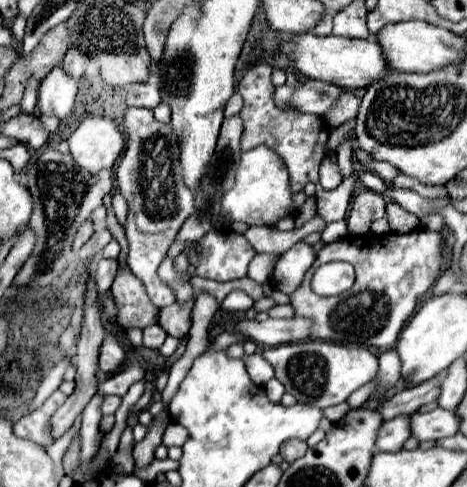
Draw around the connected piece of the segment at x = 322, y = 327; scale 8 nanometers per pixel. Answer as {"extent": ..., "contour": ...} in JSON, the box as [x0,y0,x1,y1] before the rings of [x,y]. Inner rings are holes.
{"extent":[290,229,444,349],"contour":[[[416,229],[410,233],[386,233],[384,237],[368,233],[362,237],[344,237],[340,241],[328,243],[320,249],[316,255],[314,265],[308,269],[302,285],[290,295],[290,305],[296,309],[296,315],[312,319],[312,333],[310,339],[324,339],[324,341],[336,341],[340,345],[356,345],[356,347],[378,347],[378,349],[392,349],[398,341],[400,329],[404,323],[410,319],[414,313],[414,307],[418,303],[418,297],[422,297],[432,283],[440,275],[442,267],[442,251],[444,251],[444,235],[438,231],[426,231],[426,229]],[[328,261],[348,261],[356,269],[356,281],[354,285],[334,297],[320,297],[310,289],[310,279],[314,271]]]}

